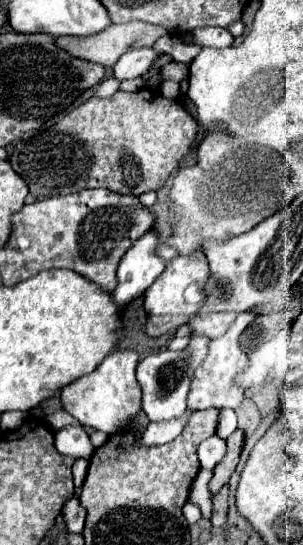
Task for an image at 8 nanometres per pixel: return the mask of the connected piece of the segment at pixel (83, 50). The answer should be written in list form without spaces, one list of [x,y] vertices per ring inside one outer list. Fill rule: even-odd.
[[[127,22],[127,24],[111,24],[105,30],[91,34],[91,36],[61,36],[55,42],[65,48],[67,52],[71,52],[73,56],[79,56],[83,60],[91,60],[97,64],[103,64],[105,68],[113,68],[115,60],[119,60],[119,56],[123,56],[123,52],[131,50],[131,48],[143,48],[143,46],[153,46],[157,38],[165,36],[167,28],[163,26],[155,26],[155,24],[147,24],[147,22]]]

